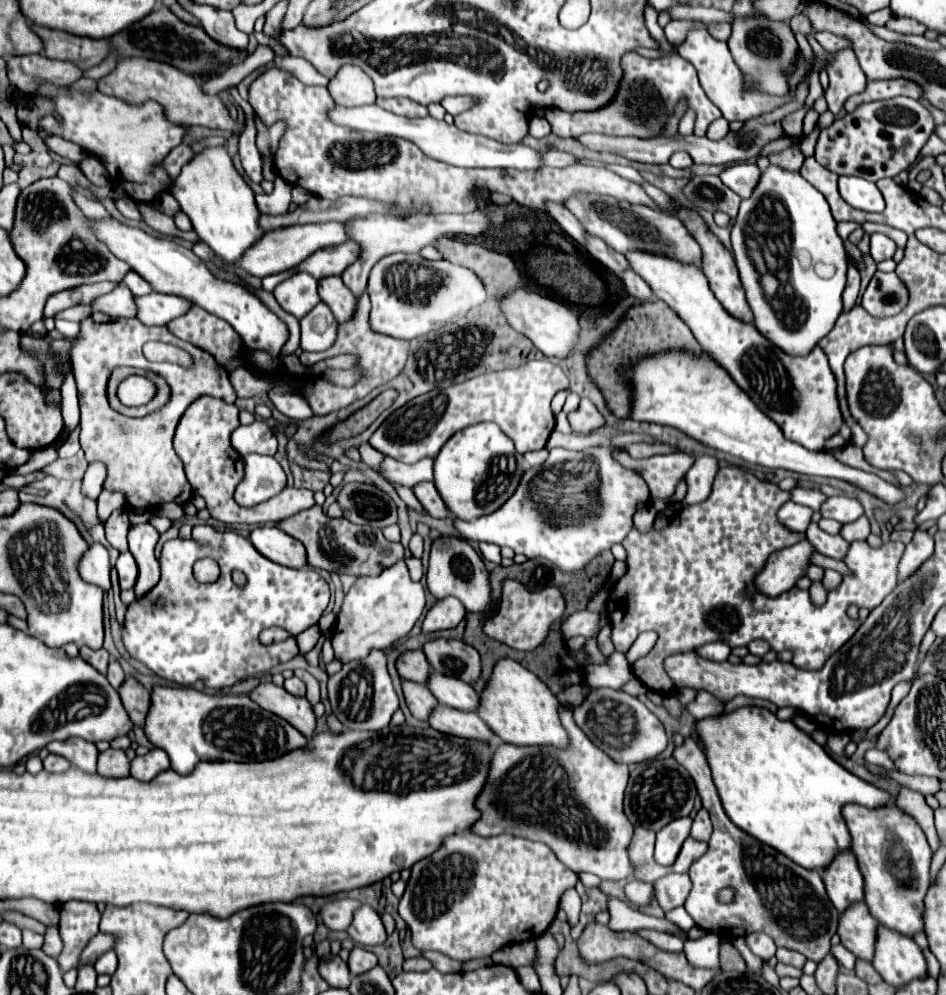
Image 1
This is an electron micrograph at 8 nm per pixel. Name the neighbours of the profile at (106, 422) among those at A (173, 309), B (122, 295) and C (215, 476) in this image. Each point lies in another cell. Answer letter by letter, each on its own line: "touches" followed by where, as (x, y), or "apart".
A: touches (147, 324)
B: touches (113, 317)
C: touches (176, 427)

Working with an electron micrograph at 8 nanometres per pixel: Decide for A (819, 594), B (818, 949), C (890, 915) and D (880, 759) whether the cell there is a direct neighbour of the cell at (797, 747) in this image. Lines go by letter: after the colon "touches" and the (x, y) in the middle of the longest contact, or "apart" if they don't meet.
A: apart
B: touches (740, 827)
C: touches (861, 805)
D: apart

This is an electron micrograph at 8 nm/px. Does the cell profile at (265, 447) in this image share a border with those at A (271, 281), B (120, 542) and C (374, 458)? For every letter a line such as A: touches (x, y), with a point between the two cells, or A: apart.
A: apart
B: apart
C: apart

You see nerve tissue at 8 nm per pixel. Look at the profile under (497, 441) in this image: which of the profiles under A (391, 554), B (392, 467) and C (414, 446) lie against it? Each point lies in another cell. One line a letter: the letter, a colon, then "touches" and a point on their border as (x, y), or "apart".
A: apart
B: touches (432, 469)
C: touches (480, 423)

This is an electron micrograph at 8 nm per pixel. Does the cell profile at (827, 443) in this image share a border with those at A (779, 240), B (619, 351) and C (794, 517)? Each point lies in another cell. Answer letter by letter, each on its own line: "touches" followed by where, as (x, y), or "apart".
A: touches (779, 347)
B: touches (682, 320)
C: apart

